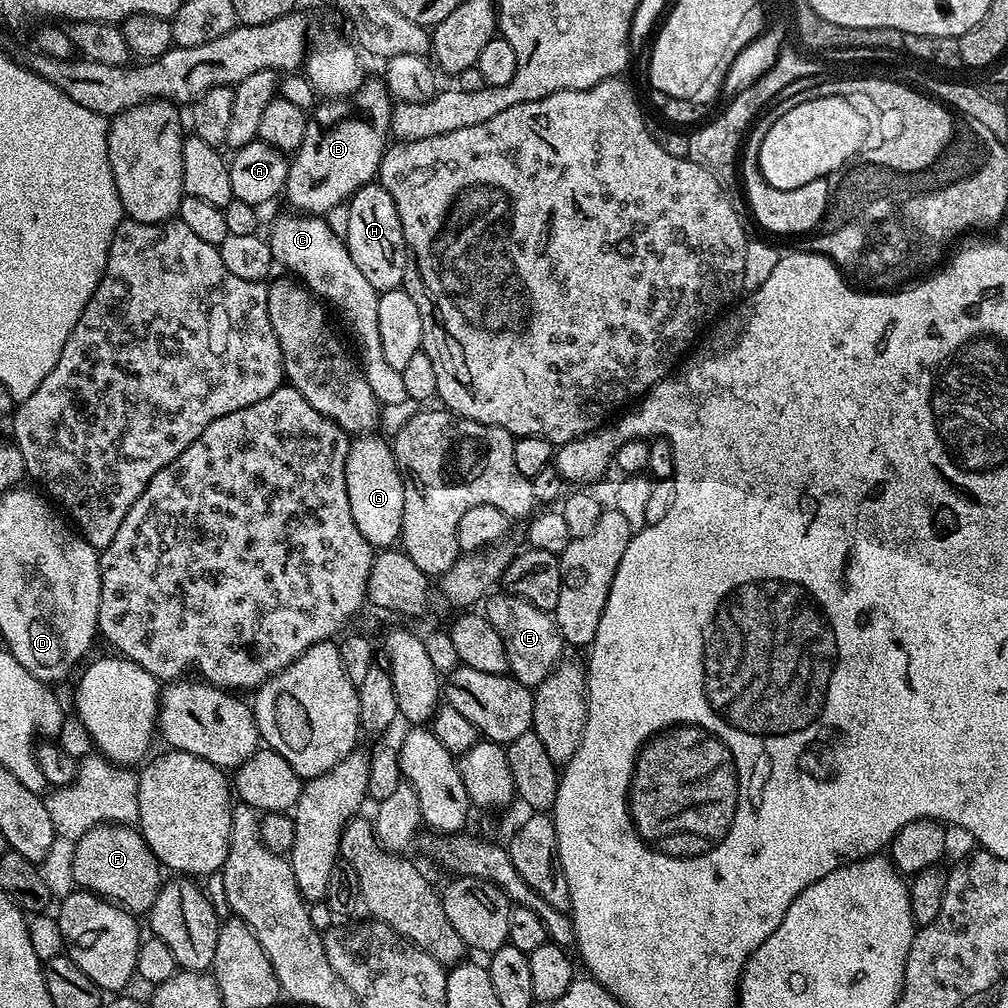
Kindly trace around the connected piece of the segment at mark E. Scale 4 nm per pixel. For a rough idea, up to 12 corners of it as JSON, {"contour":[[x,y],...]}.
{"contour":[[503,590],[486,617],[507,671],[534,690],[566,648],[553,613]]}

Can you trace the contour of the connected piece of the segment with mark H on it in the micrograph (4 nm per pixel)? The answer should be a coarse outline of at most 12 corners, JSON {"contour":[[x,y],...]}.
{"contour":[[378,182],[349,197],[344,241],[379,293],[401,287],[408,251]]}

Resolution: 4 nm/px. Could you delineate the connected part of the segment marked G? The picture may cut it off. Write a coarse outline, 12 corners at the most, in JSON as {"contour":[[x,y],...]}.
{"contour":[[387,439],[349,443],[346,494],[373,549],[402,530],[404,477]]}

